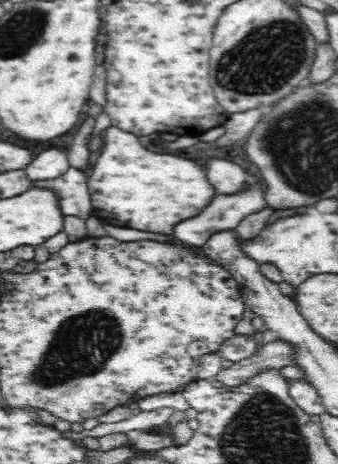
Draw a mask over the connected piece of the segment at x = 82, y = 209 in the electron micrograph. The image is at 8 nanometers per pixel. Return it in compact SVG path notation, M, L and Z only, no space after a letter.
M68 167L58 178L50 180L31 180L31 188L49 190L55 196L58 211L64 216L79 217L86 221L94 216L87 191L86 179L89 168Z

